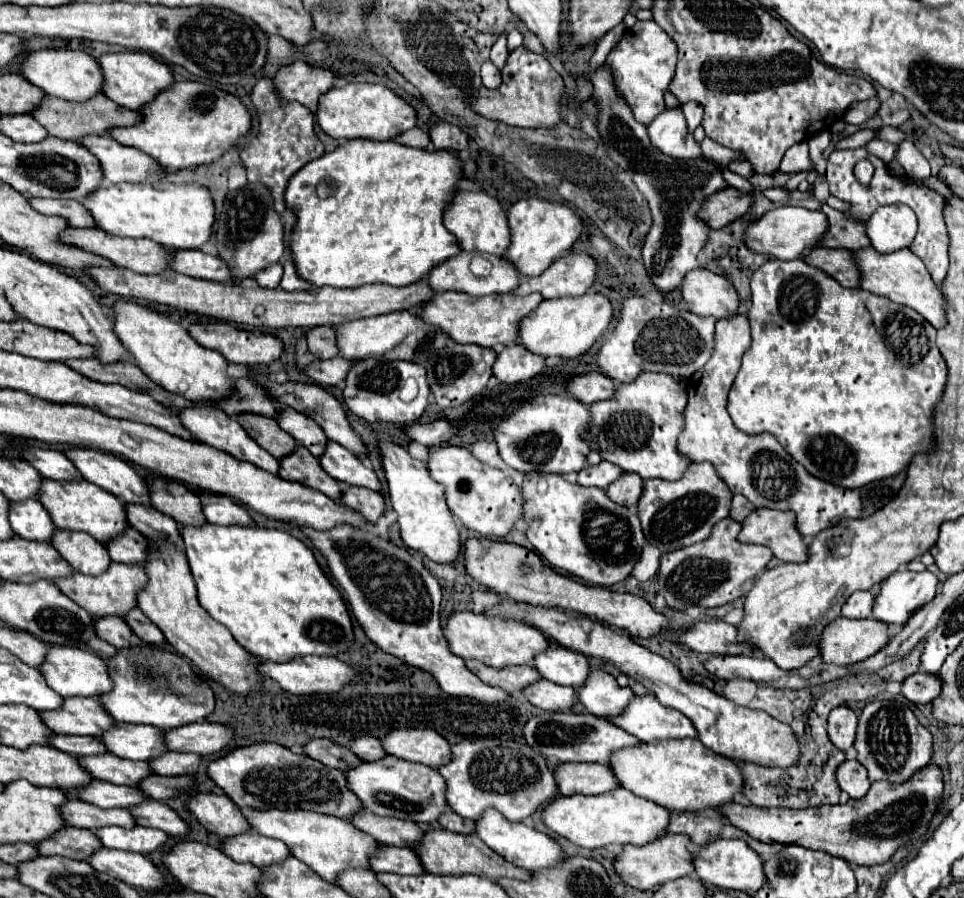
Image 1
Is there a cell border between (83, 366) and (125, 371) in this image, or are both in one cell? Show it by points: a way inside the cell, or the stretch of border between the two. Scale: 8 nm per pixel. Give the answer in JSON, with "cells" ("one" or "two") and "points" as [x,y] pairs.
{"cells":"one","points":[[105,371]]}

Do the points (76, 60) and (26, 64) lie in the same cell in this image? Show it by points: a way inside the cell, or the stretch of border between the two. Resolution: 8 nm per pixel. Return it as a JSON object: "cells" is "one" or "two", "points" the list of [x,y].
{"cells":"one","points":[[51,64]]}

